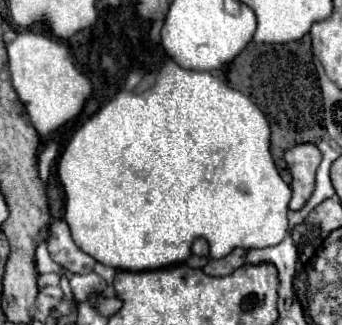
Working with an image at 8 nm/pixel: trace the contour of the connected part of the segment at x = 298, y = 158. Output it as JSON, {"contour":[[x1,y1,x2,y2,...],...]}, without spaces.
{"contour":[[298,144,290,150,286,150,284,160,292,174,290,210,300,210,308,202,310,194,314,192,316,168,322,160,322,154,316,148,316,144]]}

